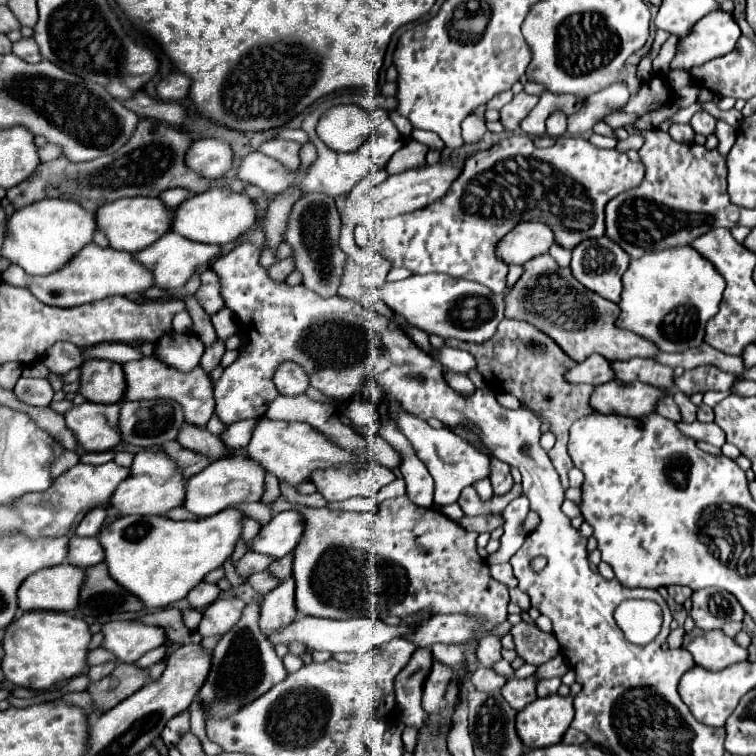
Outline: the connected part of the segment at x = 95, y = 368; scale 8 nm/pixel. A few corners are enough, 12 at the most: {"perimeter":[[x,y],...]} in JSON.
{"perimeter":[[90,358],[80,394],[98,404],[124,398],[122,366]]}

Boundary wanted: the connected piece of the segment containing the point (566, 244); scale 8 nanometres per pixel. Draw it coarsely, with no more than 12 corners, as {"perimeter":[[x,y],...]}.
{"perimeter":[[584,138],[500,140],[440,200],[382,220],[394,268],[504,292],[498,238],[574,250],[642,162]]}

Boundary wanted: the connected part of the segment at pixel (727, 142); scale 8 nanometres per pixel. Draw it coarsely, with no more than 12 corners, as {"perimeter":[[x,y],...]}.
{"perimeter":[[724,120],[716,124],[718,152],[728,154],[736,130]]}

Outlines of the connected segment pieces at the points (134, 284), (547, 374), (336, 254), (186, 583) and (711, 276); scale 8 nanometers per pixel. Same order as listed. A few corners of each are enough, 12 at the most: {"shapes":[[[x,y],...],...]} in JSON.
{"shapes":[[[84,246],[66,266],[2,280],[48,306],[140,294],[152,274],[132,254]],[[502,320],[470,352],[494,392],[550,424],[548,452],[568,488],[568,428],[590,414],[590,384],[536,326]],[[302,194],[284,240],[304,286],[336,294],[346,254],[334,198]],[[124,516],[98,540],[144,608],[186,598],[224,564],[242,516]],[[692,246],[632,260],[616,324],[662,352],[704,342],[726,286]]]}

